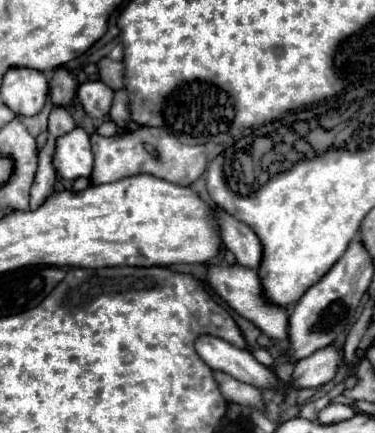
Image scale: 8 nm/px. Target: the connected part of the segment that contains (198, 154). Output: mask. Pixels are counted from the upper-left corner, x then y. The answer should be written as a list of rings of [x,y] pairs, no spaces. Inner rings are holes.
[[[138,127],[134,131],[126,131],[124,135],[114,135],[114,137],[102,137],[94,133],[90,137],[90,143],[92,143],[92,153],[94,153],[94,169],[92,169],[90,181],[94,185],[114,183],[124,177],[132,177],[136,173],[152,173],[160,179],[186,187],[206,171],[209,156],[207,149],[211,147],[211,143],[186,145],[178,137],[168,135],[156,127]],[[144,145],[152,145],[154,153],[146,151]]]

